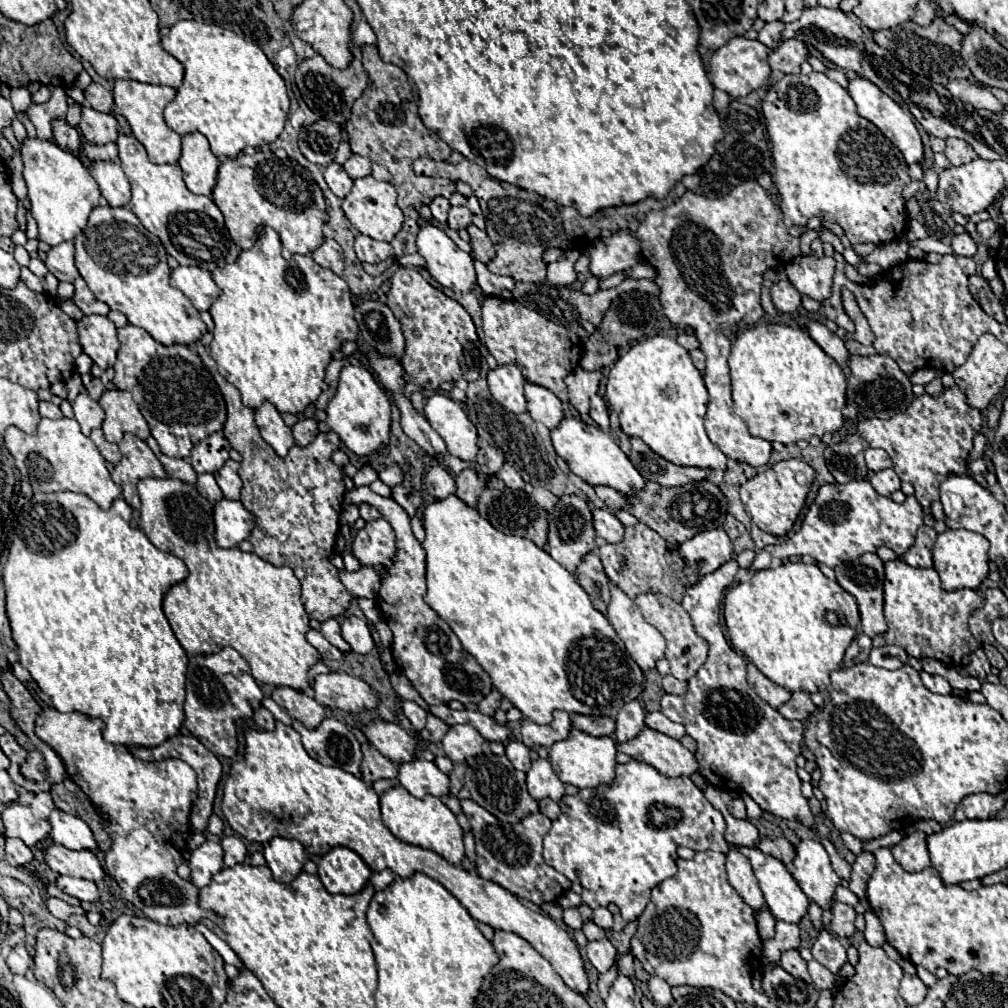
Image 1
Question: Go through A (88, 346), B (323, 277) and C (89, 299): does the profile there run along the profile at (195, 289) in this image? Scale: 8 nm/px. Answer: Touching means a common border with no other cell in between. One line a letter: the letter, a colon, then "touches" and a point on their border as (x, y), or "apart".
A: apart
B: touches (217, 287)
C: apart

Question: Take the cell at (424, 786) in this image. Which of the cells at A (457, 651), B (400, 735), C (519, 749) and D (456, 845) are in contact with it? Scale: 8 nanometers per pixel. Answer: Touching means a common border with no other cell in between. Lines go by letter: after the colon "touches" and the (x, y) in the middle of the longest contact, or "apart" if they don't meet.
A: apart
B: touches (408, 761)
C: apart
D: touches (414, 795)

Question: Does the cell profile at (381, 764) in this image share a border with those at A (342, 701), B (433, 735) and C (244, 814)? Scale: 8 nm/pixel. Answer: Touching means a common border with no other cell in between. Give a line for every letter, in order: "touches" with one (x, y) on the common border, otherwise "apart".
A: apart
B: apart
C: touches (365, 781)

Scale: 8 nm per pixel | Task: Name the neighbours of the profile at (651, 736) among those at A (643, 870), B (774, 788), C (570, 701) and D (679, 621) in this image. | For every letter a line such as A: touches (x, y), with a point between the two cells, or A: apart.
A: touches (658, 769)
B: touches (697, 761)
C: apart
D: apart

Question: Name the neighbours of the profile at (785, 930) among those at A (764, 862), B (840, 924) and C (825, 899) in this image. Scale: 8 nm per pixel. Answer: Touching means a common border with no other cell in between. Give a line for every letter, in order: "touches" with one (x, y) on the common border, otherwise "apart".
A: touches (788, 922)
B: apart
C: apart

